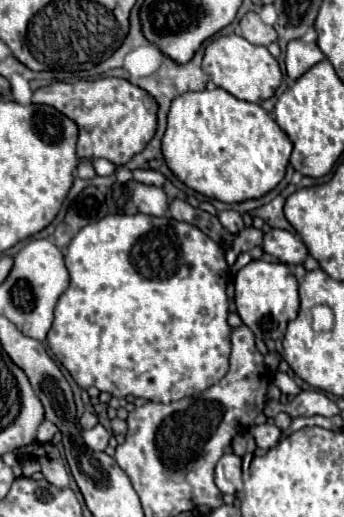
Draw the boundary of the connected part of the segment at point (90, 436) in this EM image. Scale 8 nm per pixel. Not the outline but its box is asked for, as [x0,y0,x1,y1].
[82,425,110,451]

